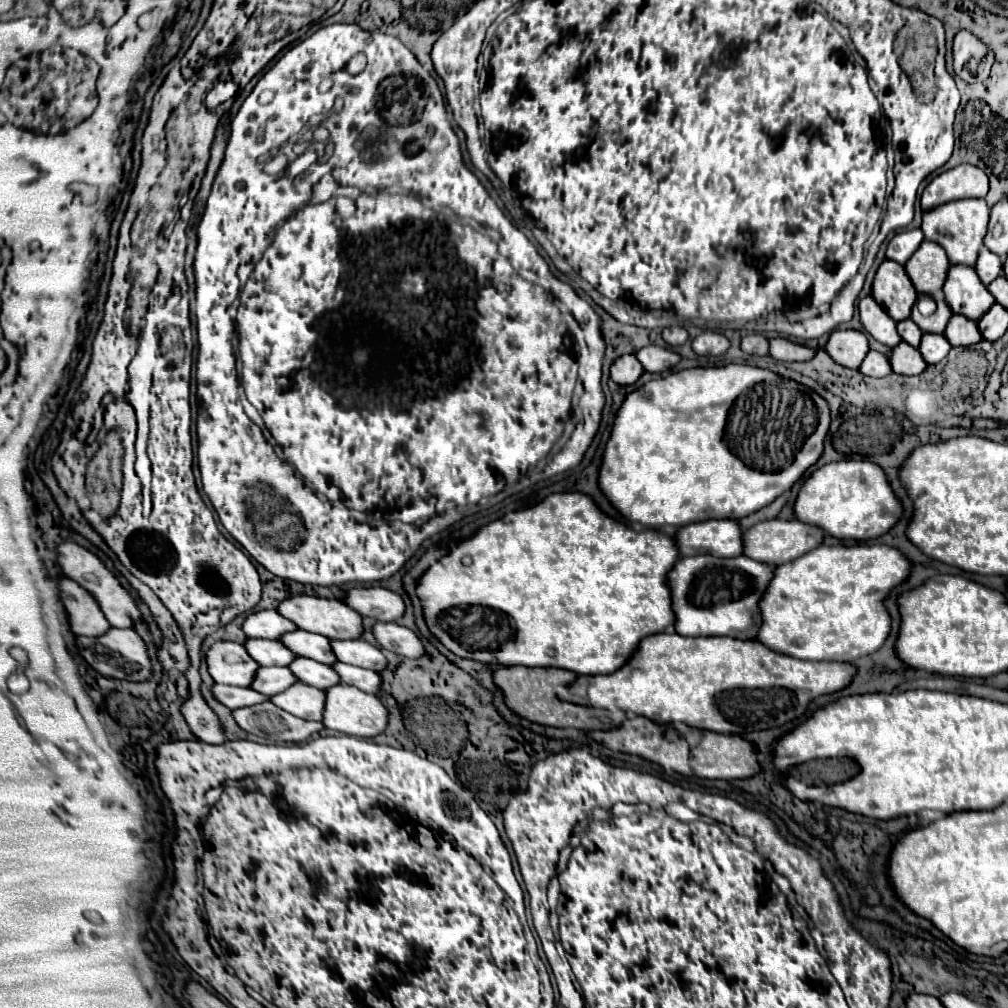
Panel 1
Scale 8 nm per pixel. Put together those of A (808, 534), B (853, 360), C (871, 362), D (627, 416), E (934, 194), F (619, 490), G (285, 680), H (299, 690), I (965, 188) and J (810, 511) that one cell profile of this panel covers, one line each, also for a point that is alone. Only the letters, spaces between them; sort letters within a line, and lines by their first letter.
A
B
C
D F
E I
G
H
J

